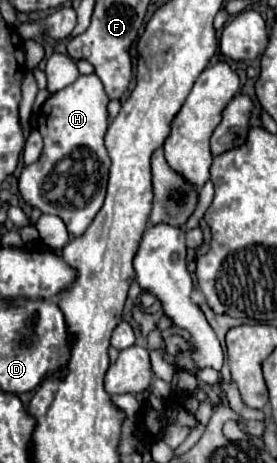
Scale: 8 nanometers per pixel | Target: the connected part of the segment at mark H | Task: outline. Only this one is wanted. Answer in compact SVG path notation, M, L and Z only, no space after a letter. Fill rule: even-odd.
M95 74L79 76L67 88L51 94L45 100L45 104L41 106L39 124L37 124L39 132L43 136L43 142L45 142L43 152L41 152L39 160L25 166L21 176L19 176L21 198L31 208L41 210L43 214L59 216L73 236L81 236L87 230L87 226L91 224L91 220L95 218L95 214L99 212L99 208L103 206L103 200L105 200L105 188L107 188L107 176L109 176L109 156L107 156L107 150L105 150L105 144L103 144L105 132L107 132L107 126L109 126L107 104L109 104L109 98L103 90L101 80ZM77 148L83 148L83 160L87 160L87 194L83 194L83 204L79 208L77 206L67 206L67 208L57 206L57 204L43 198L41 186L45 184L45 178L53 170L53 166Z

